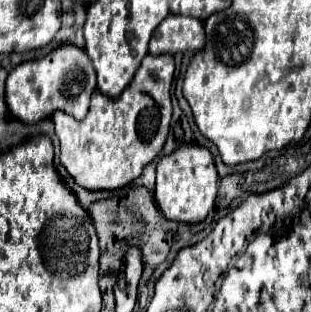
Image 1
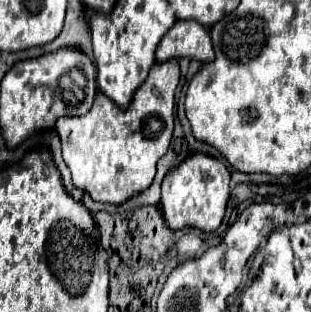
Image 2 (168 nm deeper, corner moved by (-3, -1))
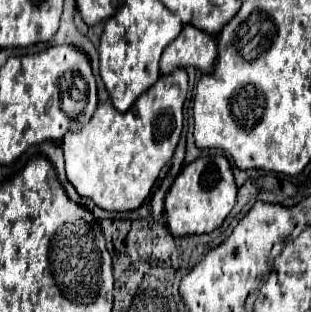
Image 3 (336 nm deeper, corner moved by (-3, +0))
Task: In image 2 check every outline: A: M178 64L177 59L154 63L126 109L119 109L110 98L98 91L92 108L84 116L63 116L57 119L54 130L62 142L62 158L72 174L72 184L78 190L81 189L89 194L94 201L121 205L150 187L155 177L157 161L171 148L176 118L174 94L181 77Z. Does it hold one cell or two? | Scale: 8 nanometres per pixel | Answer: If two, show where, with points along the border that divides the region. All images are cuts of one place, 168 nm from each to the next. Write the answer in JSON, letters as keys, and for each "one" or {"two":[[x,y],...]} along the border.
{"A":"one"}

